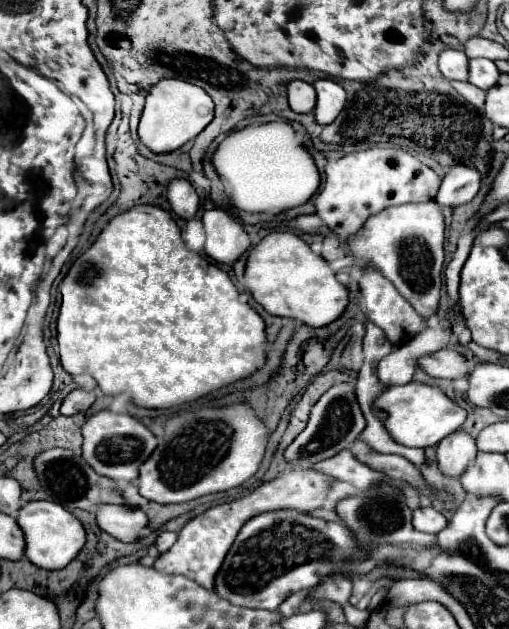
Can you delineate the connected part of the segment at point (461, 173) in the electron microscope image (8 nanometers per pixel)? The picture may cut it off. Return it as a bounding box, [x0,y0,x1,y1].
[434,164,480,208]

